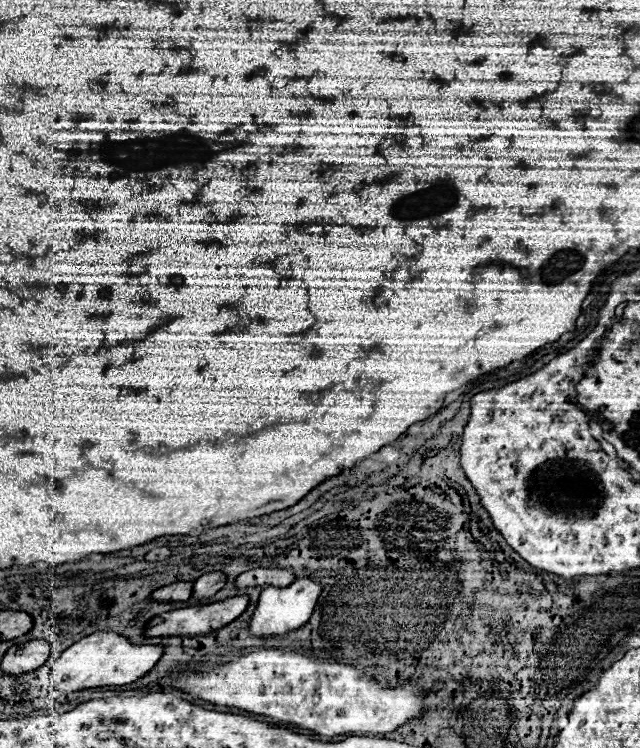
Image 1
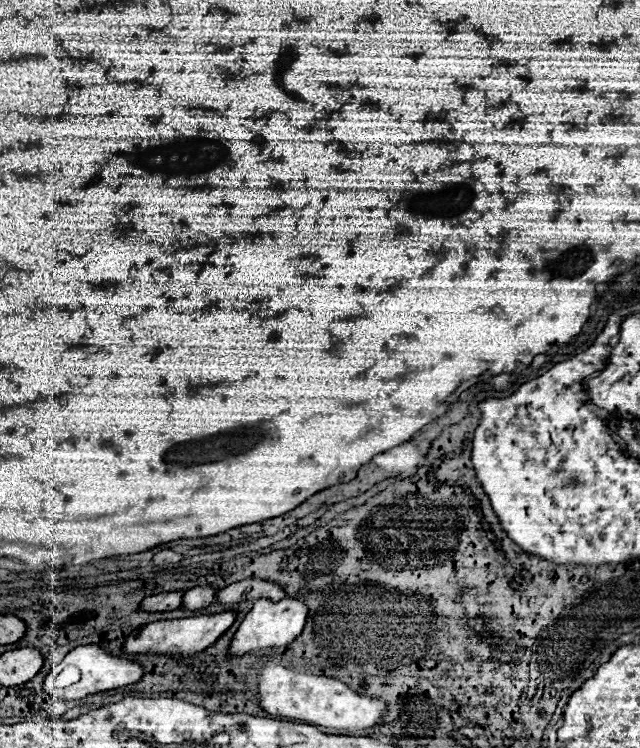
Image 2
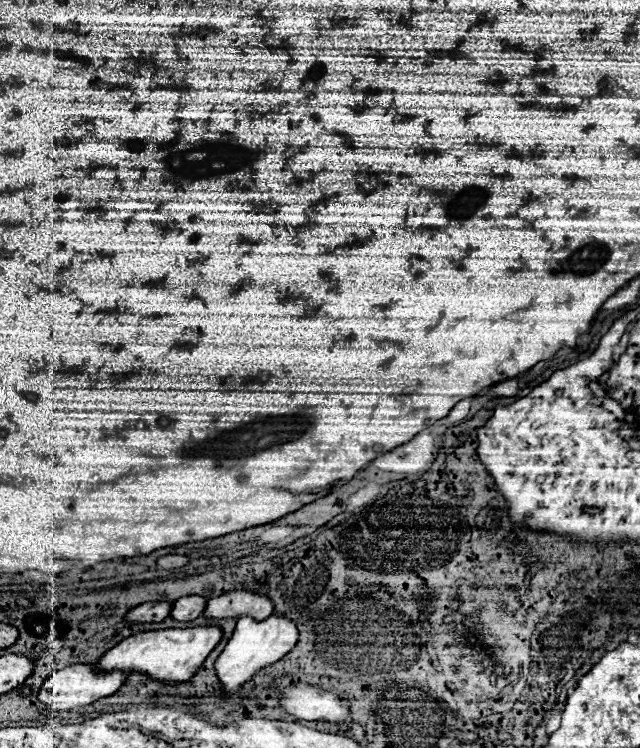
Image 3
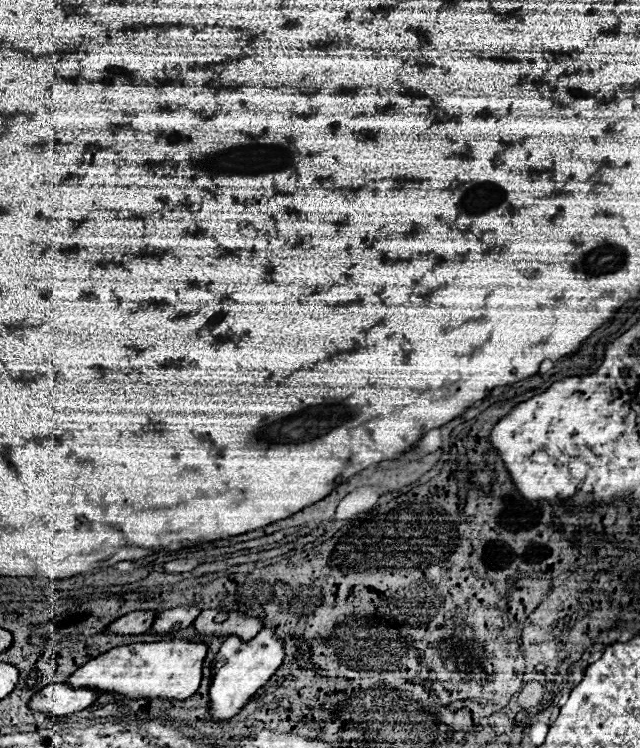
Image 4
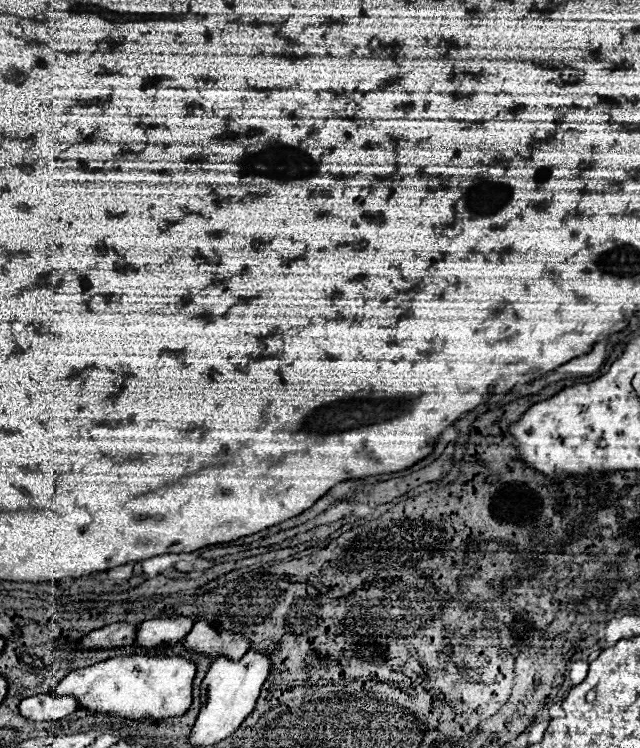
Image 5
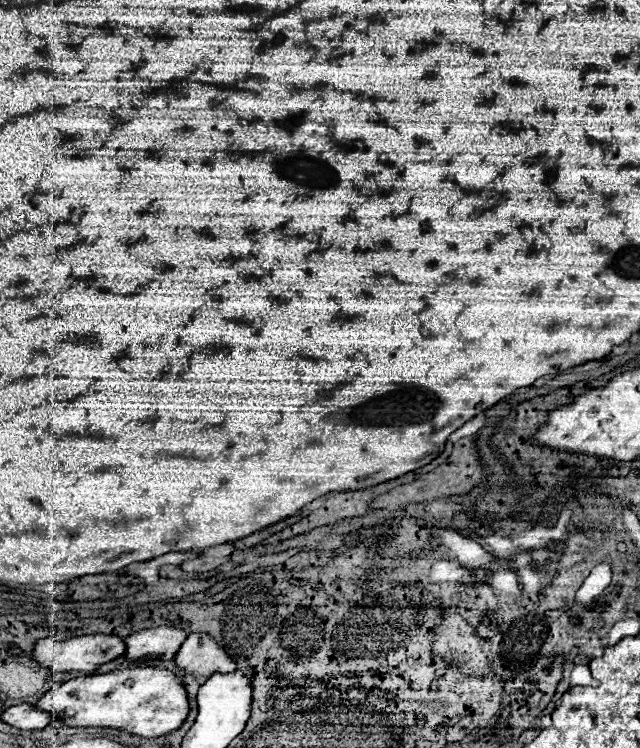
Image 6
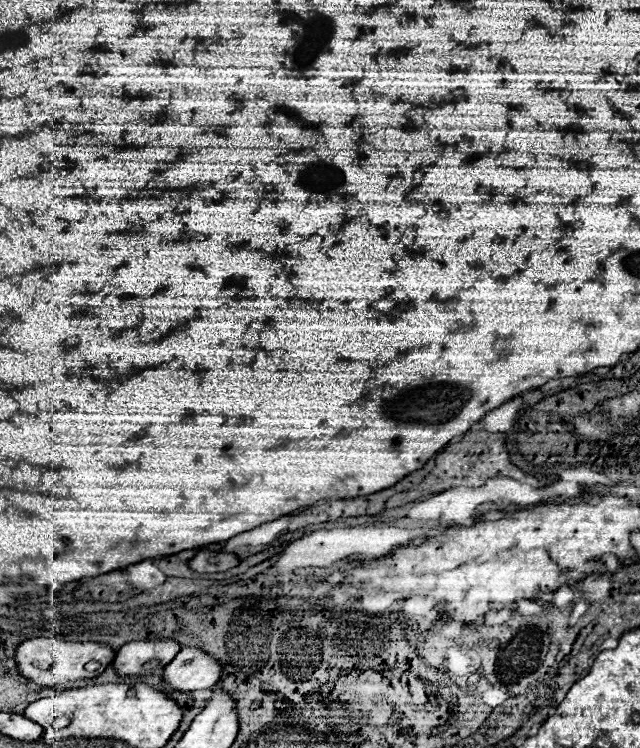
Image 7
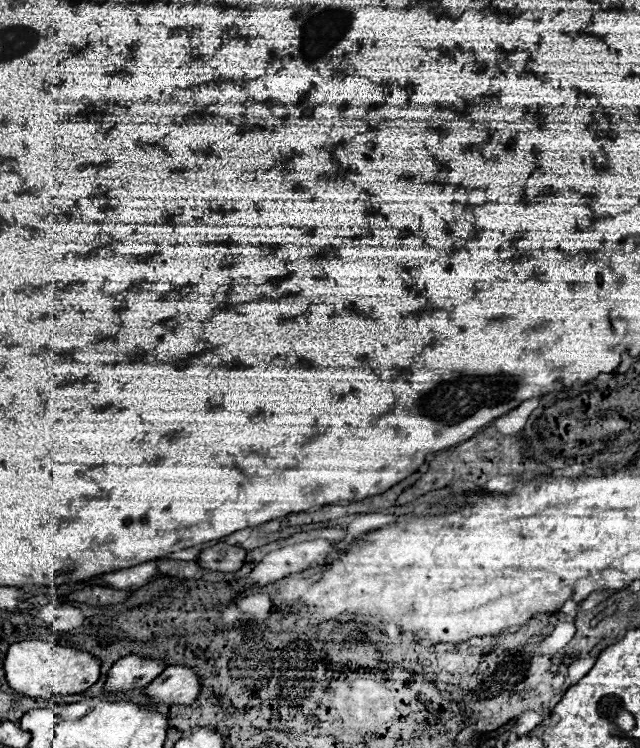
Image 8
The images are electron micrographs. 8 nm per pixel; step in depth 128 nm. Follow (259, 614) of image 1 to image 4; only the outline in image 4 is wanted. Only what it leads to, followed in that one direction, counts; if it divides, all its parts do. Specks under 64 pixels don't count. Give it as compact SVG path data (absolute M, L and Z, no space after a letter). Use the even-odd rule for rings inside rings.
M262 628L248 642L240 640L240 636L228 636L212 664L214 678L210 686L210 718L212 720L232 718L252 698L252 694L270 680L270 676L278 670L282 660L284 660L284 640L276 634L276 630Z

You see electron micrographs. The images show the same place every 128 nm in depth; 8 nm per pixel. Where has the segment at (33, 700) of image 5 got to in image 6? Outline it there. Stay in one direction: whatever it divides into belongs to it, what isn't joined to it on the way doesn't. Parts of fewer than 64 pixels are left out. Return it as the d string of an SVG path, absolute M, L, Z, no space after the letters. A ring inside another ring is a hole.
M18 704L8 708L2 714L2 720L14 728L24 728L24 730L44 730L54 718L44 712L38 710L34 704Z

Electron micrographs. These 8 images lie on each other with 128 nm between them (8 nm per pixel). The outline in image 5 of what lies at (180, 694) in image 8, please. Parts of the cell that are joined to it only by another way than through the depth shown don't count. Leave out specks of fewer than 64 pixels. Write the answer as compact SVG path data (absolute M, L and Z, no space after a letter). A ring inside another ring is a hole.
M198 620L192 628L192 632L186 636L184 646L202 652L202 654L212 654L216 656L228 656L228 658L242 658L242 654L248 652L250 640L242 634L230 632L230 630L218 630L210 620Z

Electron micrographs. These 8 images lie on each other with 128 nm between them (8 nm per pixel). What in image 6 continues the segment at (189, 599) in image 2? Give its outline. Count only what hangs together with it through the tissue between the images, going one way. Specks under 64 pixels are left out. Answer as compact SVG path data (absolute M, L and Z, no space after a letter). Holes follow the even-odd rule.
M156 626L156 628L138 630L126 638L126 658L138 660L156 654L170 660L176 656L186 636L188 634L182 628L174 626Z

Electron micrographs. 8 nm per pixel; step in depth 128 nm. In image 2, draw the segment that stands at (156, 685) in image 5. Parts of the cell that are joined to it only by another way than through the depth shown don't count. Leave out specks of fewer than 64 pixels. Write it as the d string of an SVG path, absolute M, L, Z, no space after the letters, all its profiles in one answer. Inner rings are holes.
M220 612L220 614L202 614L202 616L188 616L176 620L158 620L142 626L134 634L128 636L124 644L124 652L128 654L174 654L174 656L188 656L202 652L210 644L214 644L236 620L236 612Z

